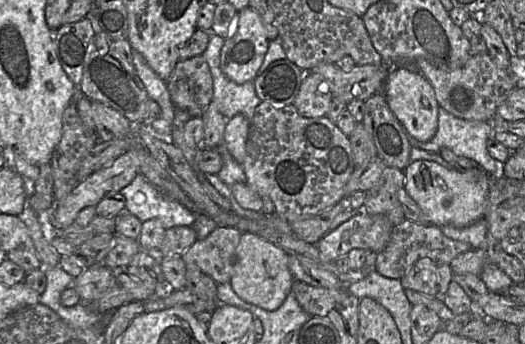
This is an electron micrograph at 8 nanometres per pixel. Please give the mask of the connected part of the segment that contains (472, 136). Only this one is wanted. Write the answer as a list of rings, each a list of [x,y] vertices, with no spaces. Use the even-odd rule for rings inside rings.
[[[440,106],[438,109],[438,129],[430,141],[420,142],[409,136],[410,143],[413,146],[410,152],[410,160],[411,162],[416,160],[430,160],[448,169],[455,169],[451,163],[447,162],[439,154],[442,148],[448,148],[455,155],[464,156],[476,161],[492,178],[505,177],[502,174],[503,162],[499,162],[492,158],[487,150],[486,142],[492,135],[493,121],[462,119],[454,116]]]

